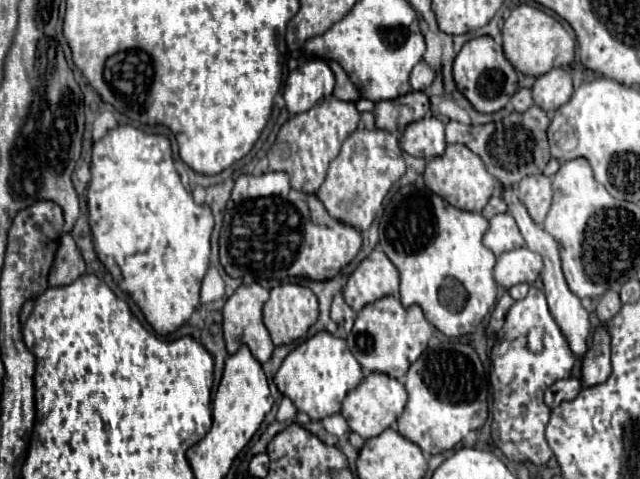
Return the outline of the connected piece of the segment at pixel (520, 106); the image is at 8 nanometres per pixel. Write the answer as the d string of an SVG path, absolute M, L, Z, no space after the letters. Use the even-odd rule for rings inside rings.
M519 88L519 92L515 92L511 96L511 104L517 112L525 112L527 108L533 106L533 96L531 96L531 90L529 88Z

